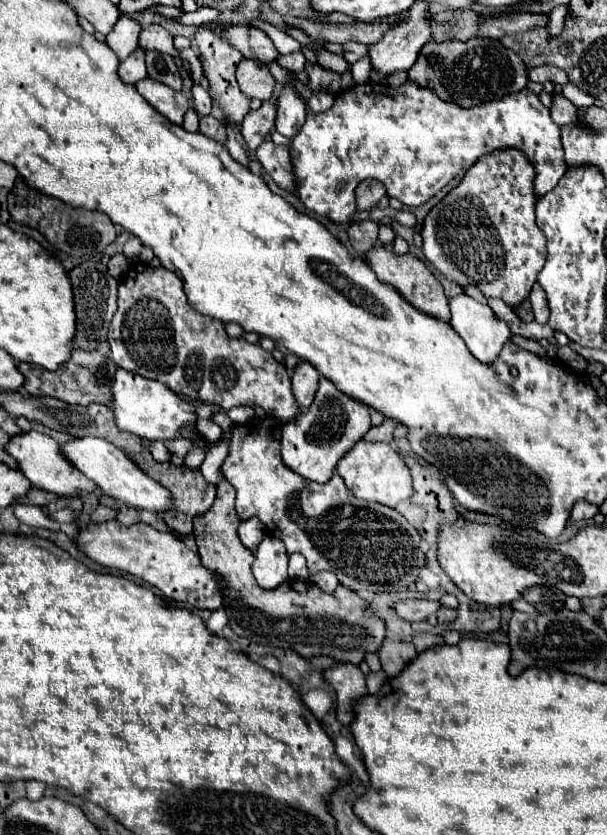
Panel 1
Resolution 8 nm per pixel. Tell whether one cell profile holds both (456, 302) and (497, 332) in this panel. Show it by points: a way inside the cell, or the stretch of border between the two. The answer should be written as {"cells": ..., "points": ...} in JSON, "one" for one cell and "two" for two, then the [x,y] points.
{"cells":"one","points":[[477,319]]}

